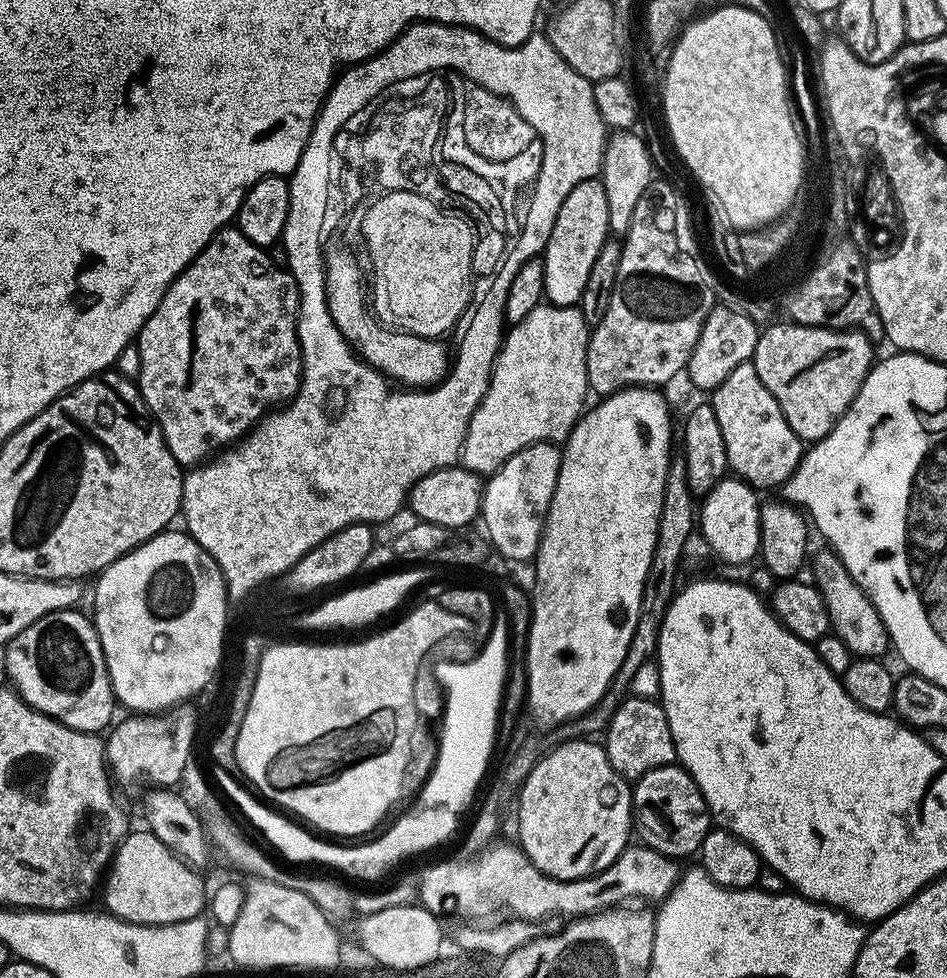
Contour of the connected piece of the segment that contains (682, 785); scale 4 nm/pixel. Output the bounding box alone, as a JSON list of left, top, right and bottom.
[631,763,714,858]

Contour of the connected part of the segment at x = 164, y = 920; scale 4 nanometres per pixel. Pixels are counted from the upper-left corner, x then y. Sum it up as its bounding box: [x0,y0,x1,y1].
[102,830,194,924]

